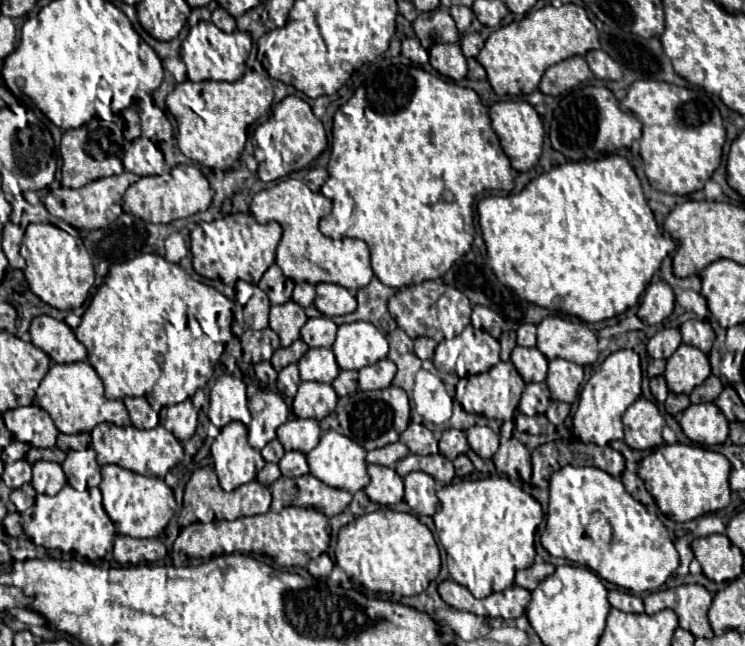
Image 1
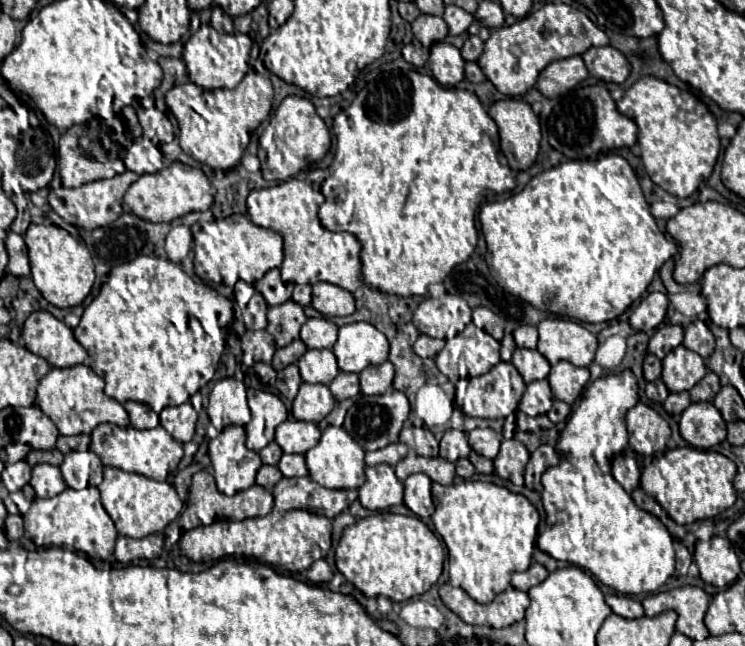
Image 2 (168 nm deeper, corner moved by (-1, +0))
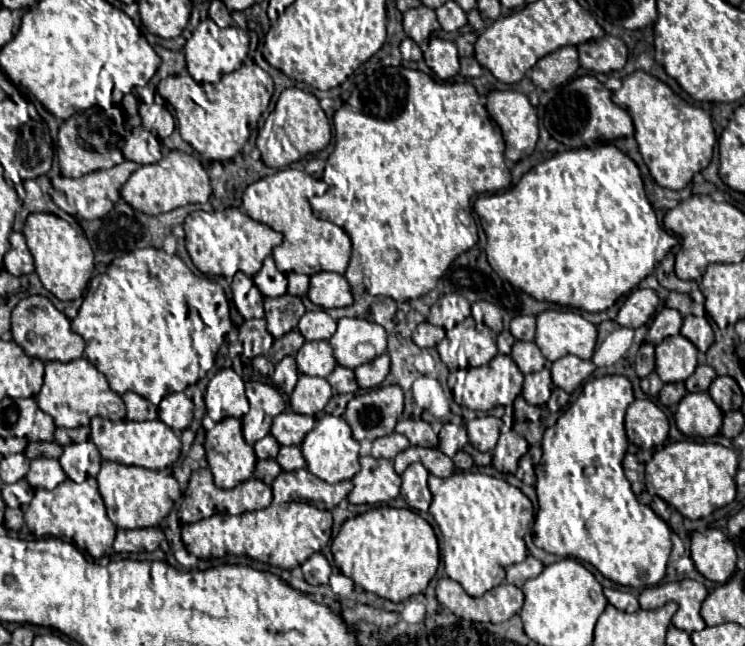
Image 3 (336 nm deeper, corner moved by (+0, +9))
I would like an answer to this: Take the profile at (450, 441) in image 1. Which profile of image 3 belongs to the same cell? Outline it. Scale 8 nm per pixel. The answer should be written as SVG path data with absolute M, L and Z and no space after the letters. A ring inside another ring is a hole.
M443 424L439 432L439 450L447 456L455 456L467 444L467 430L463 424Z

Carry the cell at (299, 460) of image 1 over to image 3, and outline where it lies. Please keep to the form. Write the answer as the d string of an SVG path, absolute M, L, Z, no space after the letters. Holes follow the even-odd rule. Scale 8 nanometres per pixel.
M281 446L277 462L281 464L283 470L299 470L305 468L305 458L301 454L299 446Z

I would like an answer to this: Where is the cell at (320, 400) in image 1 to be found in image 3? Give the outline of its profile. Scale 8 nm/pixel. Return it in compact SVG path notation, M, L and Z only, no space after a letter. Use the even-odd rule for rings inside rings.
M301 374L299 382L289 398L289 404L291 404L293 412L297 412L297 414L315 416L317 412L321 412L325 408L329 398L331 398L331 386L325 378Z

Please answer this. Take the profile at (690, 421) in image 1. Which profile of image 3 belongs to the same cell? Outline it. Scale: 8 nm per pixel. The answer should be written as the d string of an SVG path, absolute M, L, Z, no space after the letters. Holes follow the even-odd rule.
M705 392L687 394L675 412L677 428L691 438L711 438L721 430L723 412Z

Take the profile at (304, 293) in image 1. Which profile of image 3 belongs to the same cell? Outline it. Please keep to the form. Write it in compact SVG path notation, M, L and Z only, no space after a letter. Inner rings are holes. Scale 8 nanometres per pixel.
M287 274L287 280L289 280L289 288L287 292L293 294L293 296L305 296L307 294L307 288L309 288L309 276L305 274Z

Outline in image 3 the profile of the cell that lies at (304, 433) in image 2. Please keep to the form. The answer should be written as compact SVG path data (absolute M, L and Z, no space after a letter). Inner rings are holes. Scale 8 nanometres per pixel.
M287 410L287 412L281 412L281 416L273 418L271 434L283 446L293 446L293 444L297 446L313 430L313 426L315 426L313 416L305 416L305 414L297 414L297 412Z

